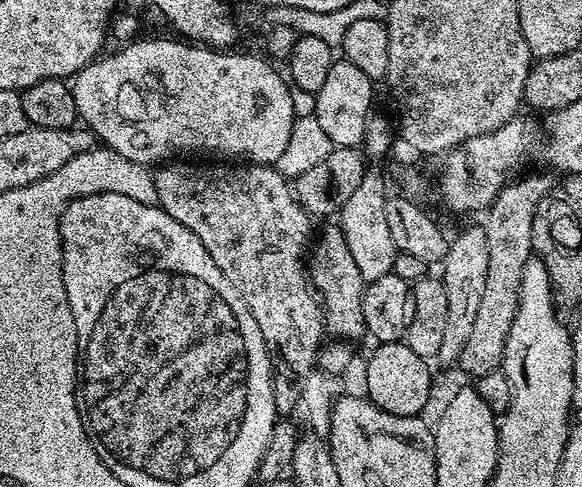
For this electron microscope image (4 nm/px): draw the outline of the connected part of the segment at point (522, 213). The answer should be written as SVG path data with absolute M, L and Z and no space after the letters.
M528 175L525 179L513 178L504 184L496 200L483 212L482 226L486 233L486 250L490 255L486 269L486 289L483 290L482 301L478 304L478 317L474 320L474 329L462 345L458 360L458 367L461 367L469 377L490 373L503 364L506 337L516 316L516 294L520 288L522 269L534 255L534 209L538 201L553 190L553 176L548 175Z

